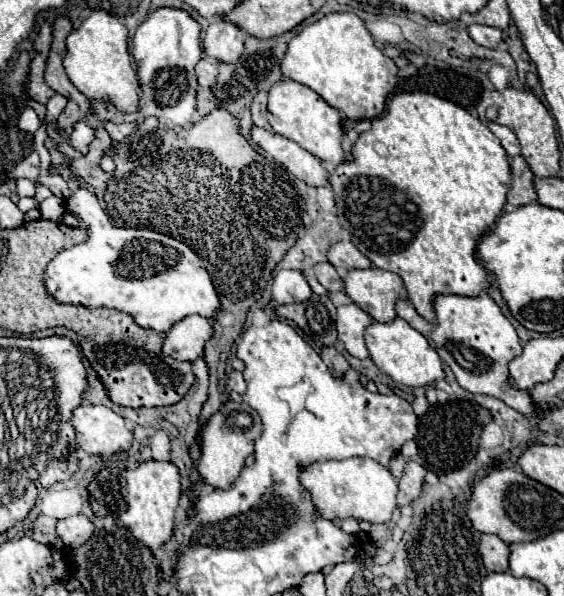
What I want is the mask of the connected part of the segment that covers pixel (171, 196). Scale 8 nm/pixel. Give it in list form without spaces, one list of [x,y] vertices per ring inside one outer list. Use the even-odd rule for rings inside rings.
[[[60,16],[54,22],[54,42],[50,50],[50,58],[46,64],[46,74],[44,80],[46,84],[66,96],[68,104],[64,112],[58,118],[60,132],[66,140],[70,140],[72,128],[80,120],[88,120],[92,128],[96,128],[96,136],[88,148],[88,154],[84,158],[76,158],[70,162],[70,176],[74,180],[80,180],[88,188],[92,188],[100,200],[100,206],[116,226],[124,228],[152,228],[154,232],[162,232],[166,236],[172,236],[184,244],[188,244],[202,260],[204,268],[210,272],[216,292],[222,302],[222,314],[230,316],[226,326],[220,326],[216,322],[216,338],[218,342],[208,342],[204,360],[210,370],[210,388],[208,388],[208,400],[202,406],[202,412],[198,416],[198,428],[202,428],[218,410],[228,402],[228,392],[226,392],[226,360],[230,356],[230,348],[234,342],[226,340],[236,340],[240,336],[240,330],[244,326],[246,314],[250,306],[262,296],[268,280],[272,278],[274,266],[284,258],[284,254],[294,246],[296,242],[296,232],[302,226],[302,212],[304,212],[304,200],[300,198],[292,174],[286,176],[286,170],[278,166],[276,162],[268,160],[260,152],[256,152],[248,140],[240,134],[240,120],[232,116],[226,108],[216,108],[210,112],[204,120],[196,122],[190,126],[190,130],[180,130],[180,132],[166,132],[166,130],[156,130],[156,132],[134,132],[126,144],[114,152],[116,158],[116,170],[114,172],[104,172],[98,162],[102,154],[110,148],[110,136],[106,130],[100,126],[96,120],[96,114],[92,112],[90,100],[76,90],[76,86],[68,80],[64,66],[62,66],[62,54],[60,48],[64,46],[64,40],[72,32],[72,24],[68,18]]]

